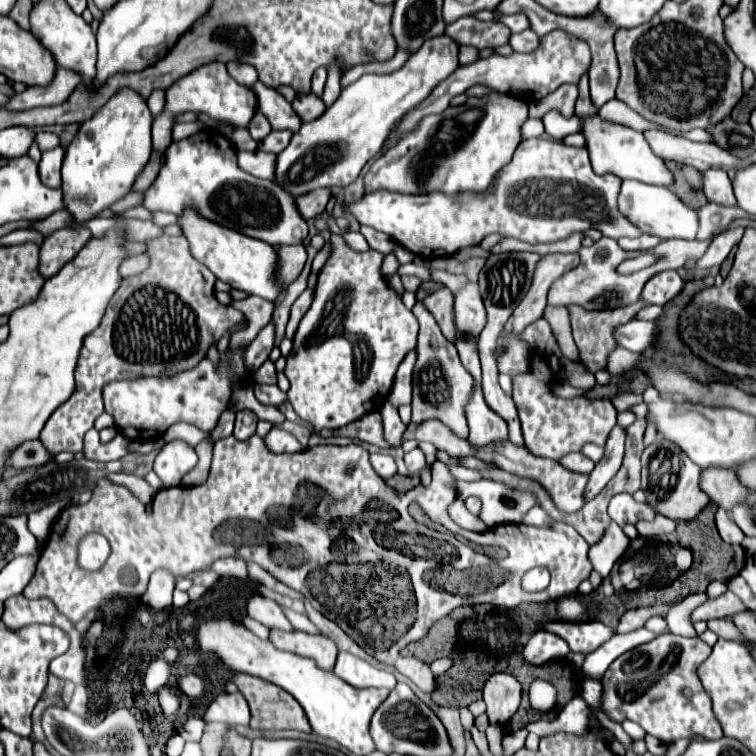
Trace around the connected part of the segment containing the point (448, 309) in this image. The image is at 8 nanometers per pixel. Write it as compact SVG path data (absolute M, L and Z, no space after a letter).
M444 287L444 289L428 295L422 303L424 303L424 307L434 315L434 319L438 321L444 337L446 337L448 341L456 343L456 341L454 341L456 327L454 327L454 311L452 311L452 309L454 309L454 307L452 307L452 303L454 303L452 291Z

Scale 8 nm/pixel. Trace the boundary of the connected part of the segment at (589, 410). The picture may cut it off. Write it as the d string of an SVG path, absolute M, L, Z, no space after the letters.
M534 355L530 361L530 369L526 373L518 373L512 377L512 397L518 409L518 417L522 423L524 443L532 455L548 457L560 461L566 453L580 451L584 443L604 445L608 439L608 431L616 425L616 409L610 399L562 399L552 391L556 383L556 373L550 369L546 357Z

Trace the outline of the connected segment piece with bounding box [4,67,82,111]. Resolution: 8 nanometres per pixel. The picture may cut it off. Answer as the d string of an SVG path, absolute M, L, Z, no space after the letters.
M58 67L56 69L56 79L48 85L34 85L28 87L24 93L14 95L4 109L8 111L22 111L22 109L34 109L34 107L48 107L48 105L58 105L72 95L72 91L78 87L82 77L76 71L68 71Z

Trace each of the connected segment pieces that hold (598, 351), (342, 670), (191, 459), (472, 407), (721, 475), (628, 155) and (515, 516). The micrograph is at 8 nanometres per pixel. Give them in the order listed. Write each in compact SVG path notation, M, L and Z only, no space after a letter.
M642 299L632 307L614 311L586 311L580 305L568 305L574 341L580 349L584 365L592 373L596 373L606 365L608 351L616 347L616 341L612 339L612 327L634 319L634 313L640 311L642 307L644 307Z
M338 653L334 673L358 689L366 689L366 687L394 689L394 685L396 685L396 677L392 673L378 669L350 653Z
M174 439L162 447L154 461L154 473L162 479L164 487L180 485L182 477L198 463L198 455L194 447L190 447L186 441Z
M474 385L474 395L466 407L466 417L470 425L470 445L476 449L488 447L492 443L508 441L506 423L486 407L480 385Z
M708 467L702 471L700 489L726 511L730 511L736 503L740 503L740 499L744 499L748 491L738 481L738 475L734 469L720 469L720 467Z
M598 113L578 115L578 119L582 123L580 133L586 137L586 149L590 153L590 161L592 161L592 167L596 173L614 173L620 179L636 179L642 183L664 185L664 187L672 183L672 173L668 171L664 161L652 153L652 149L642 133L638 133L630 127L606 121Z
M480 481L480 483L460 483L460 489L478 489L478 497L482 499L480 519L484 525L496 527L502 523L522 523L522 515L534 507L532 493L510 489L496 481Z

